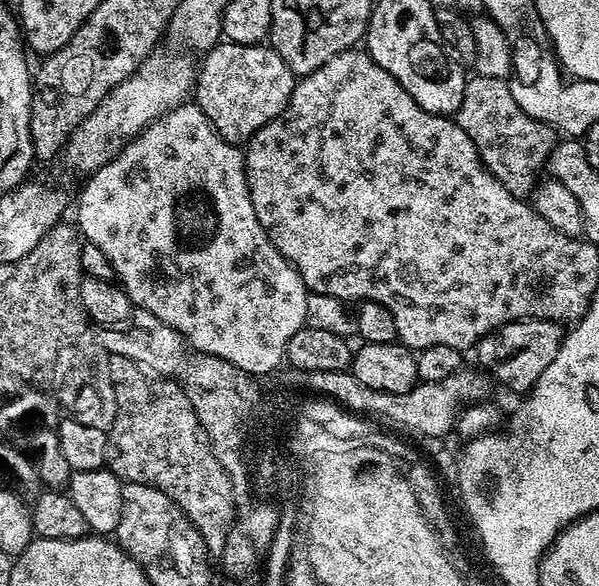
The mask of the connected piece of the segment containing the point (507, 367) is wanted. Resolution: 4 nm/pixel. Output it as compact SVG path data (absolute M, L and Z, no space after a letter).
M524 318L522 322L509 322L477 343L475 358L491 356L483 358L480 369L488 372L496 381L498 378L498 383L504 387L508 382L513 384L517 380L533 378L533 374L543 376L547 364L551 364L555 352L559 352L566 333L566 327L562 323L552 322L546 318Z

